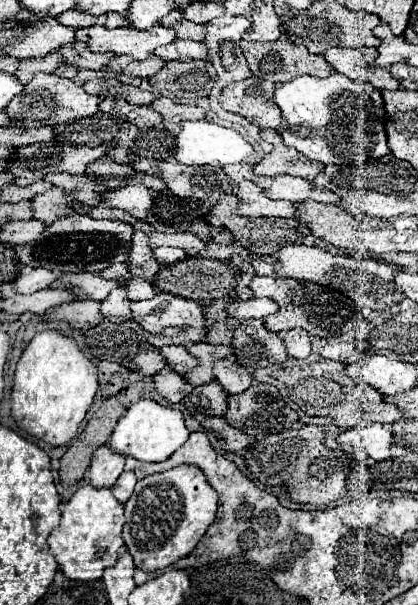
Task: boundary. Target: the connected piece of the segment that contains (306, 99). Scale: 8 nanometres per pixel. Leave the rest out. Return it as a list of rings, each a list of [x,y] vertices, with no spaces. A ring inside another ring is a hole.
[[[341,73],[325,79],[301,75],[281,83],[273,95],[287,125],[281,129],[283,141],[309,159],[329,163],[363,163],[389,153],[385,133],[385,103],[381,91],[369,83],[353,81]]]

